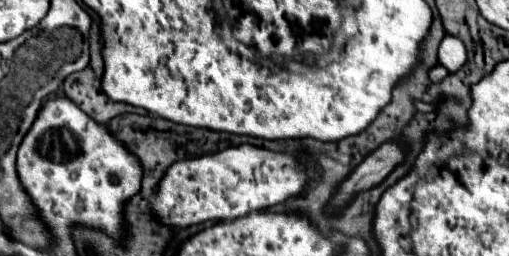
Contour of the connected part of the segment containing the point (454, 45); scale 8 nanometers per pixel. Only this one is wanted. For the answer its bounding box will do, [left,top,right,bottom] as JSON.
[438,37,466,73]

